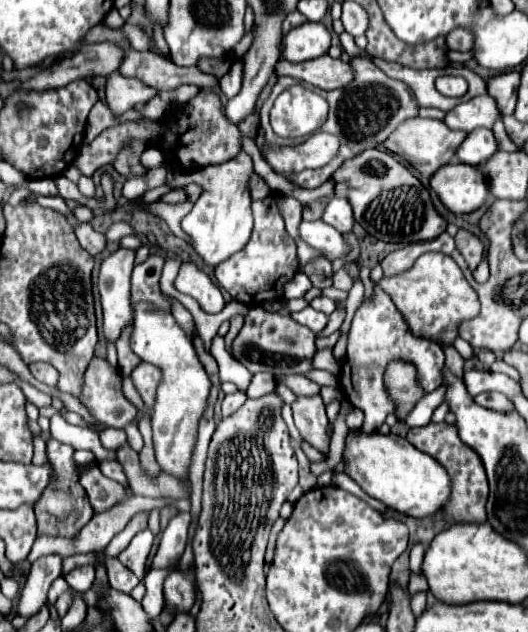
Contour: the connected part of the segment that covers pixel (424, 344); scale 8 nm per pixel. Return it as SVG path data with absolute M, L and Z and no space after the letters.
M374 284L374 294L370 300L364 300L360 308L354 314L352 326L350 326L350 336L348 336L348 354L342 364L342 378L338 376L338 382L342 384L348 400L364 412L364 426L360 428L362 432L374 432L380 424L384 424L388 414L394 414L394 402L384 390L384 370L390 360L406 360L416 364L418 368L418 382L426 392L436 390L442 380L440 380L440 368L444 368L444 352L438 344L424 340L424 338L414 338L396 310L394 302L390 296Z

